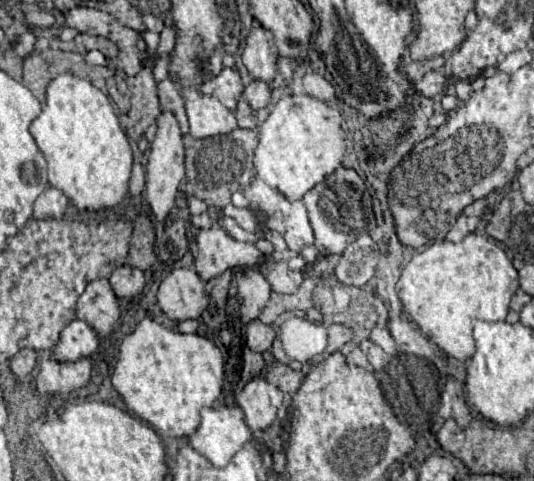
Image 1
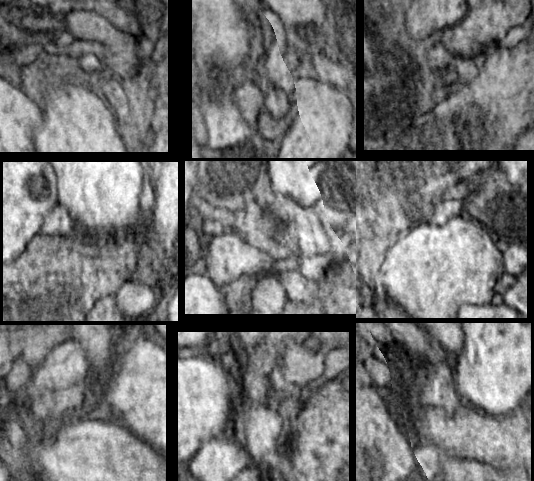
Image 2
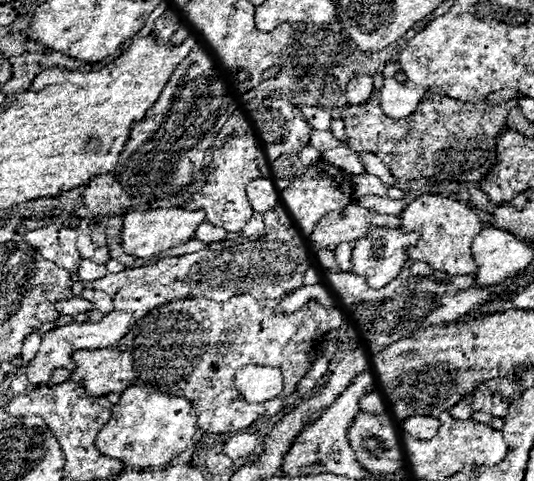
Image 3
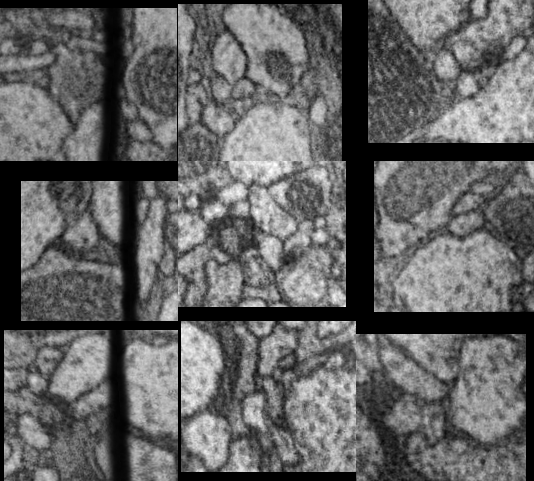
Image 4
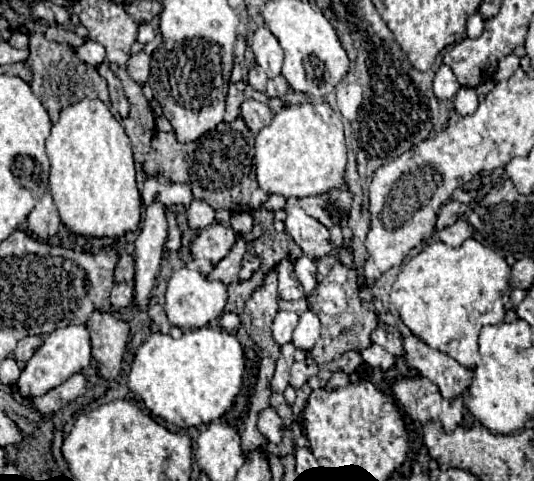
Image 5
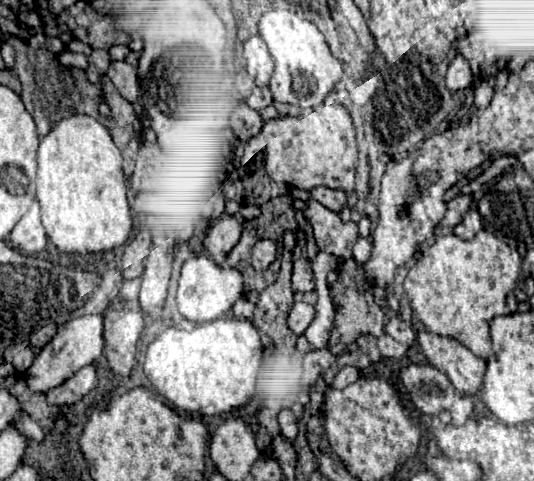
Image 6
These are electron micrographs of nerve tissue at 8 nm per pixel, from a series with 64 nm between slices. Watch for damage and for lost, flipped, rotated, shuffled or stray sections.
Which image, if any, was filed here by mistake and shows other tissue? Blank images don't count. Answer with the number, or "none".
3

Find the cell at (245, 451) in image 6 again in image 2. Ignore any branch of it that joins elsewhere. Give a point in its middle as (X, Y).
(218, 461)

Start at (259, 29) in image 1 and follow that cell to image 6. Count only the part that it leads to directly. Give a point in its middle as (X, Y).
(259, 65)

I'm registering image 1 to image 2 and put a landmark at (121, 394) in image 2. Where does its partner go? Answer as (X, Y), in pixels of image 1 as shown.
(127, 376)

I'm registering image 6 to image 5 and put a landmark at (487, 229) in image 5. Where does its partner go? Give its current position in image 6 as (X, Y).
(500, 220)

